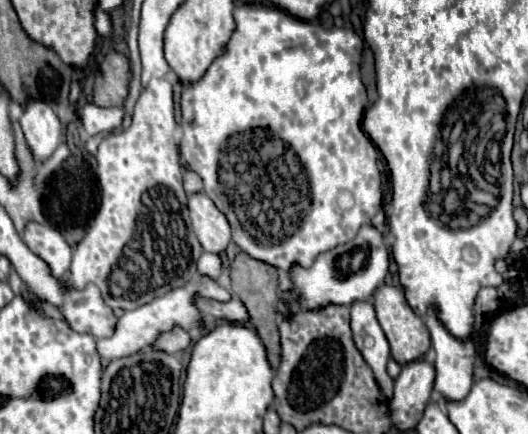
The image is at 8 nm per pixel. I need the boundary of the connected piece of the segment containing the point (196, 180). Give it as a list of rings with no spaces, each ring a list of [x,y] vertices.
[[[185,170],[183,172],[183,182],[185,182],[185,192],[187,194],[195,194],[195,192],[203,190],[203,182],[193,170]]]

